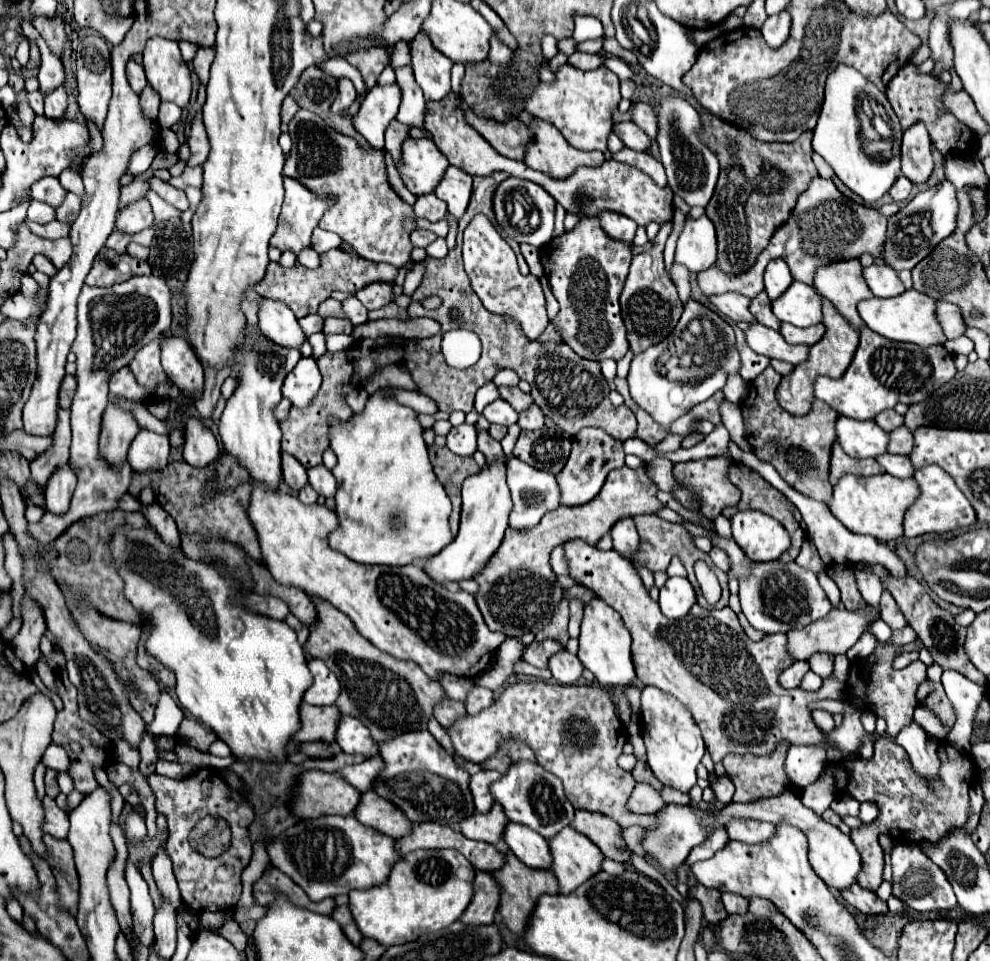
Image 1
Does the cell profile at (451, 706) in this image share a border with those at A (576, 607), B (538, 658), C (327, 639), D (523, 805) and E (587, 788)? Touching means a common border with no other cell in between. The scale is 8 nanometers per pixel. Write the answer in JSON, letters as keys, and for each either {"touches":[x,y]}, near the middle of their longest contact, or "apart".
{"A":"apart","B":"apart","C":{"touches":[436,705]},"D":"apart","E":{"touches":[457,722]}}

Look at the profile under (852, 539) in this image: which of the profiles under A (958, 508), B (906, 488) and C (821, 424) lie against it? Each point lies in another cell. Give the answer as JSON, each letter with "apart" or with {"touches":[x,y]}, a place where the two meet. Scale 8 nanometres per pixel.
{"A":"apart","B":{"touches":[853,531]},"C":{"touches":[786,481]}}

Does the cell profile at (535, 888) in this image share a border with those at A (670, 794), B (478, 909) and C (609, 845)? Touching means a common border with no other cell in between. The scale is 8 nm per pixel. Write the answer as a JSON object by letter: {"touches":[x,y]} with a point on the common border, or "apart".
{"A":"apart","B":{"touches":[500,893]},"C":"apart"}

